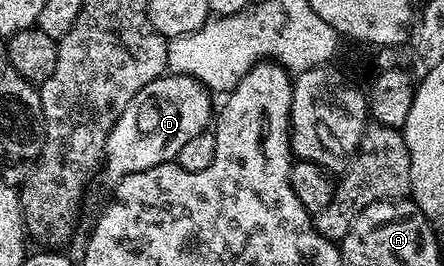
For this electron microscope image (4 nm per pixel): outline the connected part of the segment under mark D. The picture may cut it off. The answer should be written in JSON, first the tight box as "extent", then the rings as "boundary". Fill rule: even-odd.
{"extent":[103,73,215,181],"boundary":[[[166,73],[160,79],[151,81],[151,85],[143,85],[143,89],[139,89],[139,93],[131,97],[131,105],[123,109],[119,121],[115,121],[107,137],[103,175],[105,171],[110,181],[116,181],[155,165],[174,162],[179,149],[183,149],[183,145],[191,141],[191,137],[210,126],[215,103],[213,107],[209,98],[209,88],[186,75]]]}

